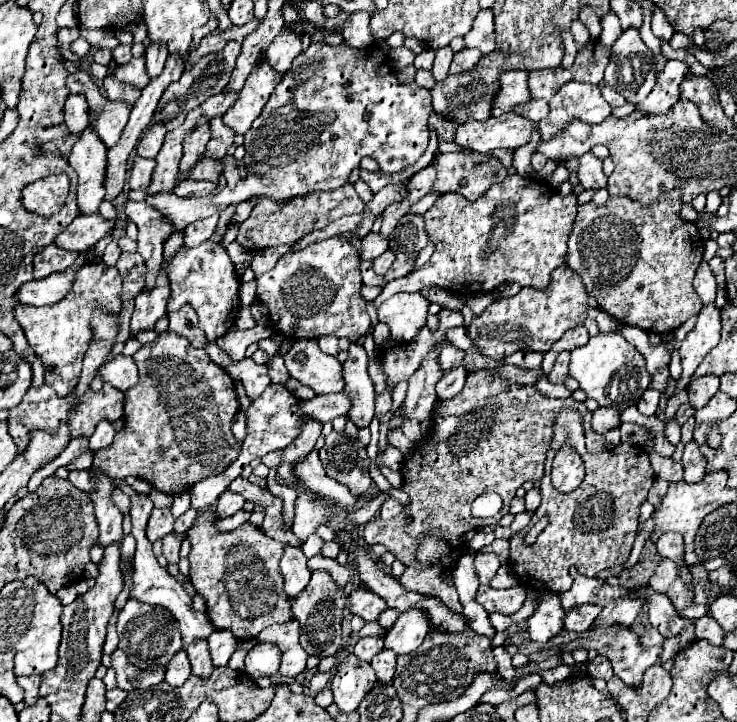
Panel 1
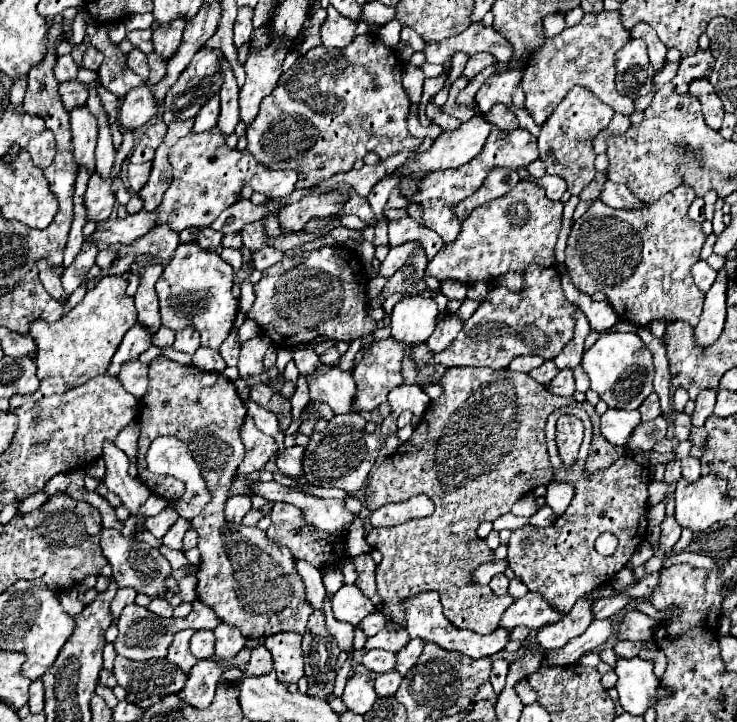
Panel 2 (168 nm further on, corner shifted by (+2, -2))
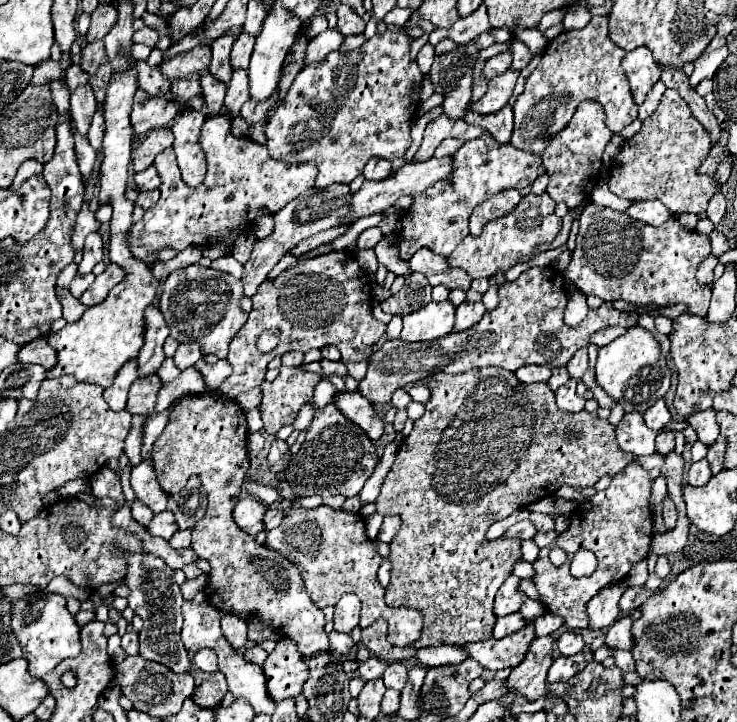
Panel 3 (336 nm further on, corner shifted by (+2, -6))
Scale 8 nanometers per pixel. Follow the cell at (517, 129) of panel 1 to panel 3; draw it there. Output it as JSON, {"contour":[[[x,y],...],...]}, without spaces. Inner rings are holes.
{"contour":[[[446,156],[446,158],[430,158],[426,162],[420,162],[420,164],[404,164],[396,176],[392,174],[390,178],[386,180],[380,180],[380,182],[364,182],[362,188],[352,196],[350,200],[350,222],[346,224],[352,224],[356,222],[358,218],[364,218],[364,216],[372,216],[372,214],[378,214],[378,212],[384,212],[386,208],[390,208],[400,196],[414,196],[414,194],[420,194],[424,192],[428,186],[444,180],[452,170],[452,156]]]}

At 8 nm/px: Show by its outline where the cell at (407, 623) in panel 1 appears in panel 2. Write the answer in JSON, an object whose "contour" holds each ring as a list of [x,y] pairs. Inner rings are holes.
{"contour":[[[412,638],[400,652],[396,652],[396,670],[404,676],[418,660],[418,656],[422,654],[422,646],[424,646],[424,640],[418,640],[418,638]]]}

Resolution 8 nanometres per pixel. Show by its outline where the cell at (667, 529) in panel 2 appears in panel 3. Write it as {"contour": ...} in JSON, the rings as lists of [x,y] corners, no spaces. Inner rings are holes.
{"contour":[[[666,496],[664,502],[662,502],[662,516],[664,516],[664,522],[666,522],[668,530],[672,530],[672,528],[676,526],[678,512],[676,512],[676,506],[674,506],[674,502],[670,500],[670,496]]]}

